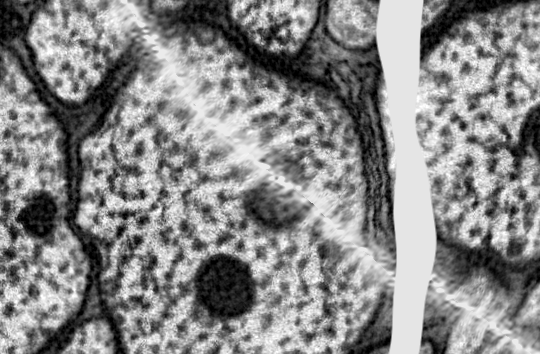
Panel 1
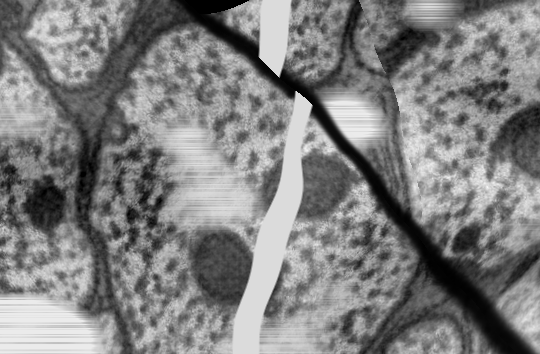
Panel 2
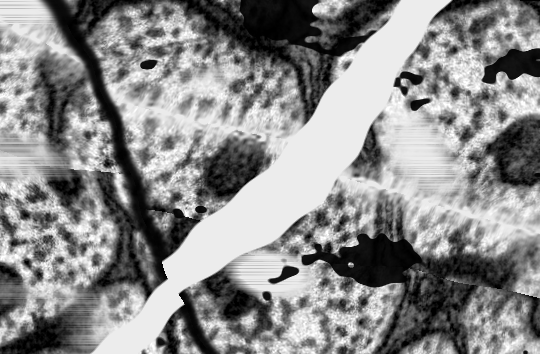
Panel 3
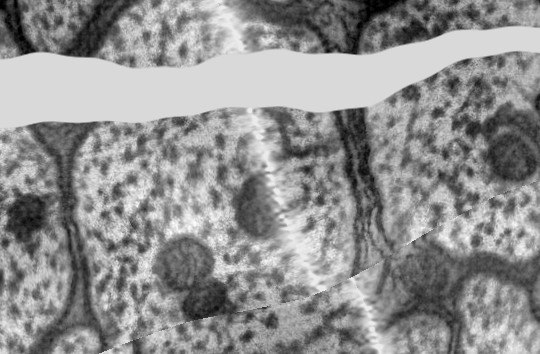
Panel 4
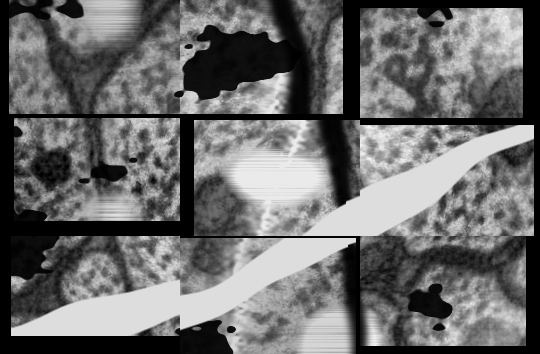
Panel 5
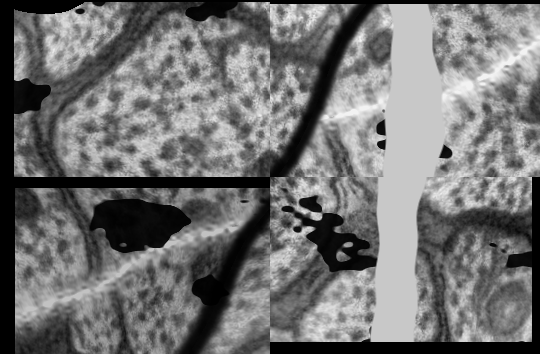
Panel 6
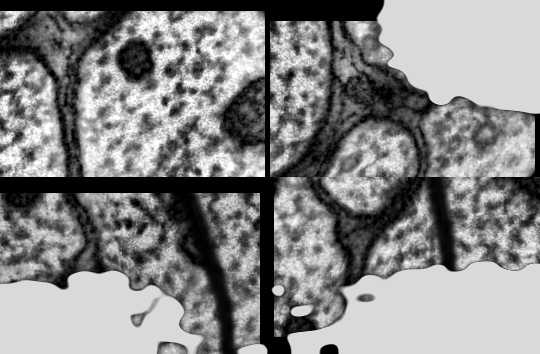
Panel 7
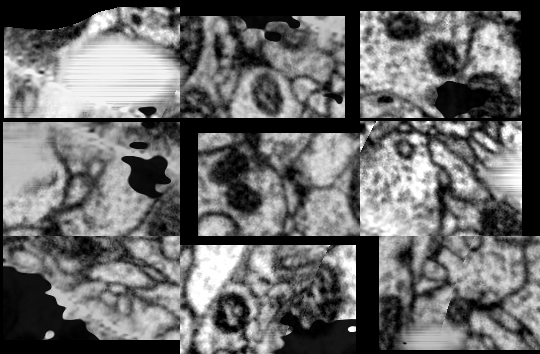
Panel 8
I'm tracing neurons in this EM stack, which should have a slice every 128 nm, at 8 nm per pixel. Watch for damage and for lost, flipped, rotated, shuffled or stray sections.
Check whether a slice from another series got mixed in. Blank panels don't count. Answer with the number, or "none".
8

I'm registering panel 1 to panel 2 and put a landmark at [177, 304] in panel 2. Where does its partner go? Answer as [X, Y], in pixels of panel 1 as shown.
[168, 306]

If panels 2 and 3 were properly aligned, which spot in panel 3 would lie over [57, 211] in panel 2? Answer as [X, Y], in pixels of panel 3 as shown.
[82, 184]

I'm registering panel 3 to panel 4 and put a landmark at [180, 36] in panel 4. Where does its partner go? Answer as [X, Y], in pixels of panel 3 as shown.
[150, 45]

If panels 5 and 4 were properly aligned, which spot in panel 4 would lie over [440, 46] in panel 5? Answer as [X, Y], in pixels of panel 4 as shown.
[468, 68]

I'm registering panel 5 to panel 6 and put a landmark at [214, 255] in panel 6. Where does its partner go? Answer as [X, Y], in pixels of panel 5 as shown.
[220, 227]

